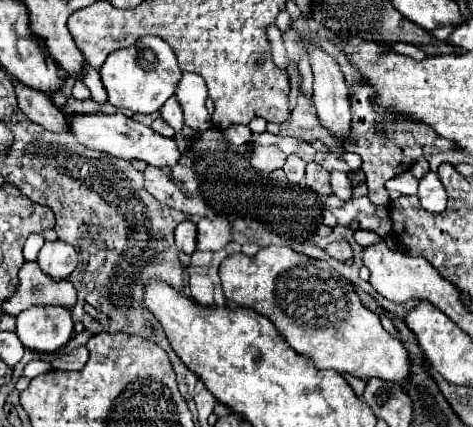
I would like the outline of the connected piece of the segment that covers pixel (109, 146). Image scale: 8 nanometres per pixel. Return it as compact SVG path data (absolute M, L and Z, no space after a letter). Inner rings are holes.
M77 113L69 119L69 123L71 123L71 133L87 149L115 155L117 159L123 159L127 163L131 163L133 159L141 159L153 167L175 167L181 157L175 137L163 137L161 133L153 131L151 127L147 127L143 123L133 121L131 117L127 117L123 113L115 113L115 115L103 115L103 113L81 115L81 113Z

